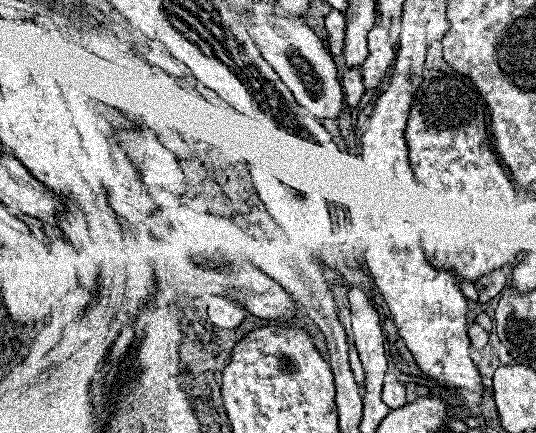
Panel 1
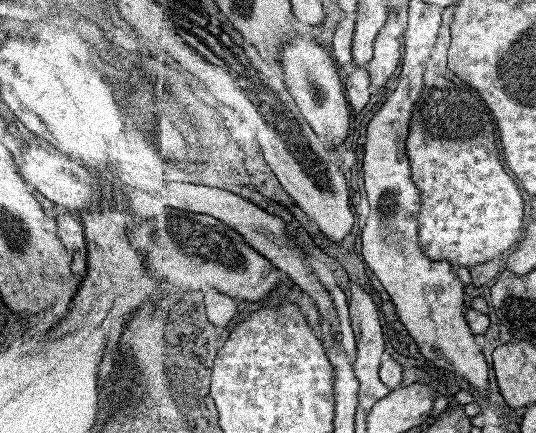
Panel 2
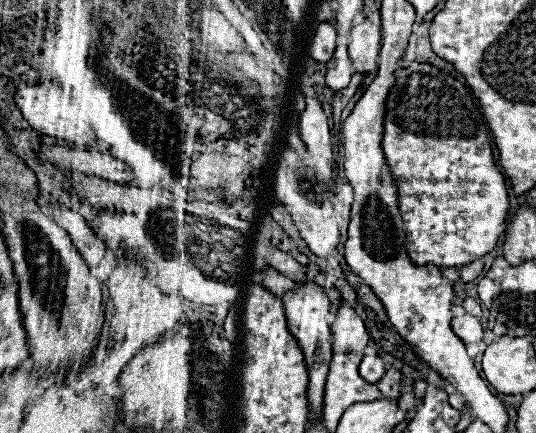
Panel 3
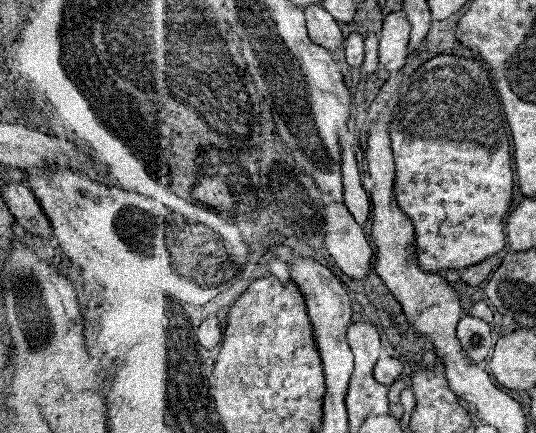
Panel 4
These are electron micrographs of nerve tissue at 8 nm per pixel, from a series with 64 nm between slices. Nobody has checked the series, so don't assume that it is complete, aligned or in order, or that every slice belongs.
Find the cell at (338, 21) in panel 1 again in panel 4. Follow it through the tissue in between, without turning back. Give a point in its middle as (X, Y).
(355, 45)

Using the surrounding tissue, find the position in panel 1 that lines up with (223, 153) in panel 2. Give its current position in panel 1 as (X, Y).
(207, 173)

